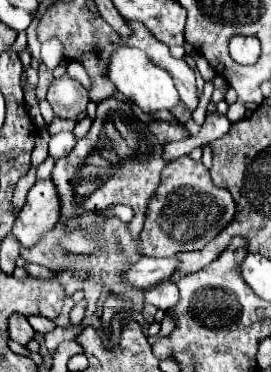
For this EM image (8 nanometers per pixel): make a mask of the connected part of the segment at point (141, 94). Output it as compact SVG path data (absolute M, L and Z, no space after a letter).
M122 46L122 48L118 48L118 52L114 52L114 56L110 56L110 80L114 82L116 90L120 90L130 100L134 100L144 112L148 112L148 110L172 110L180 100L176 86L172 82L172 76L164 68L156 66L146 56L146 52L142 52L138 48Z

